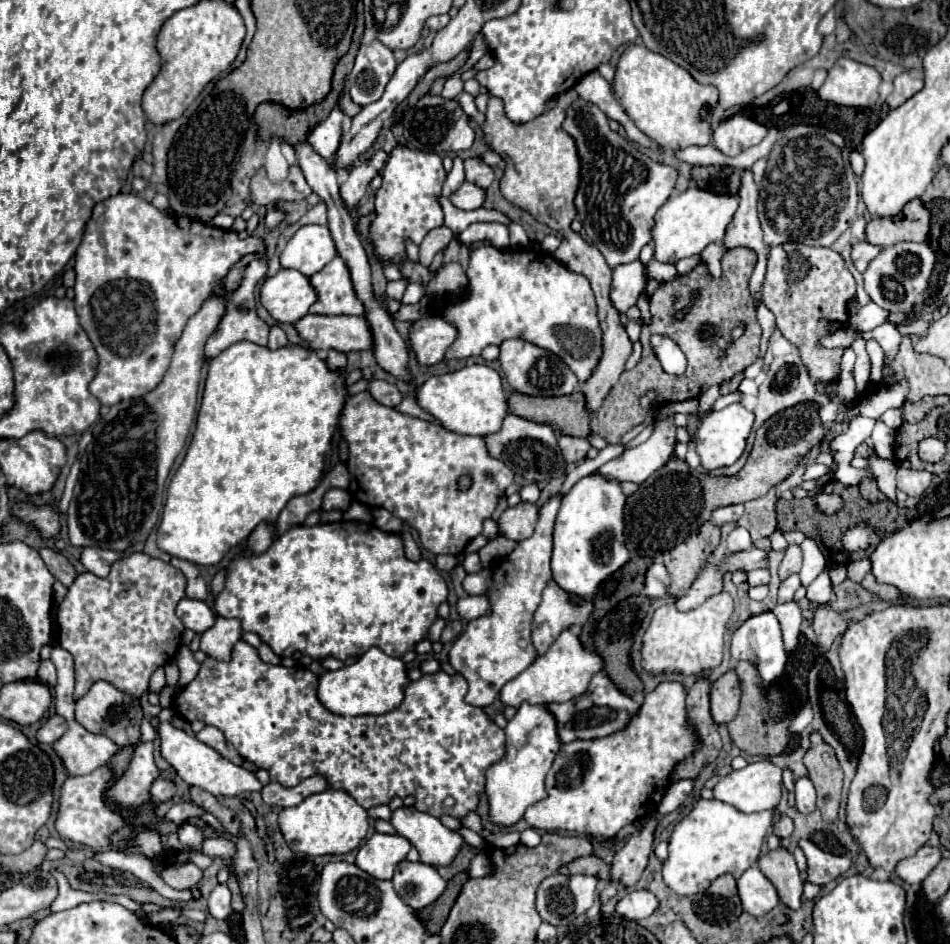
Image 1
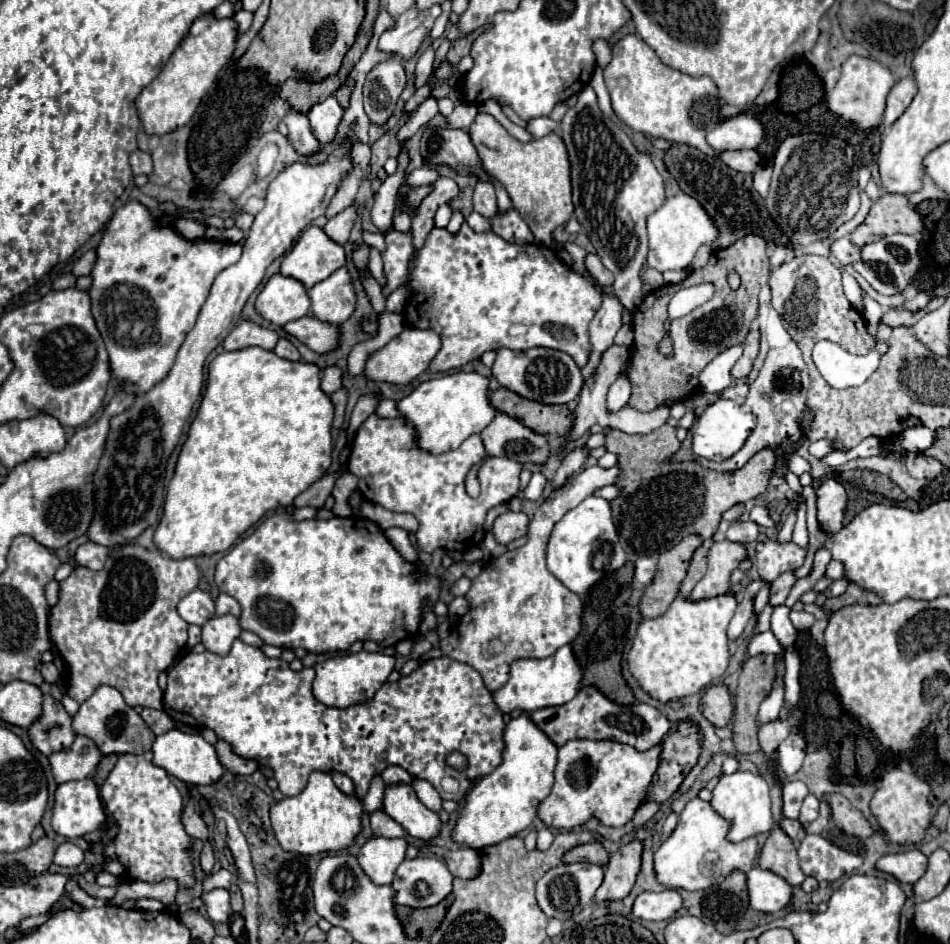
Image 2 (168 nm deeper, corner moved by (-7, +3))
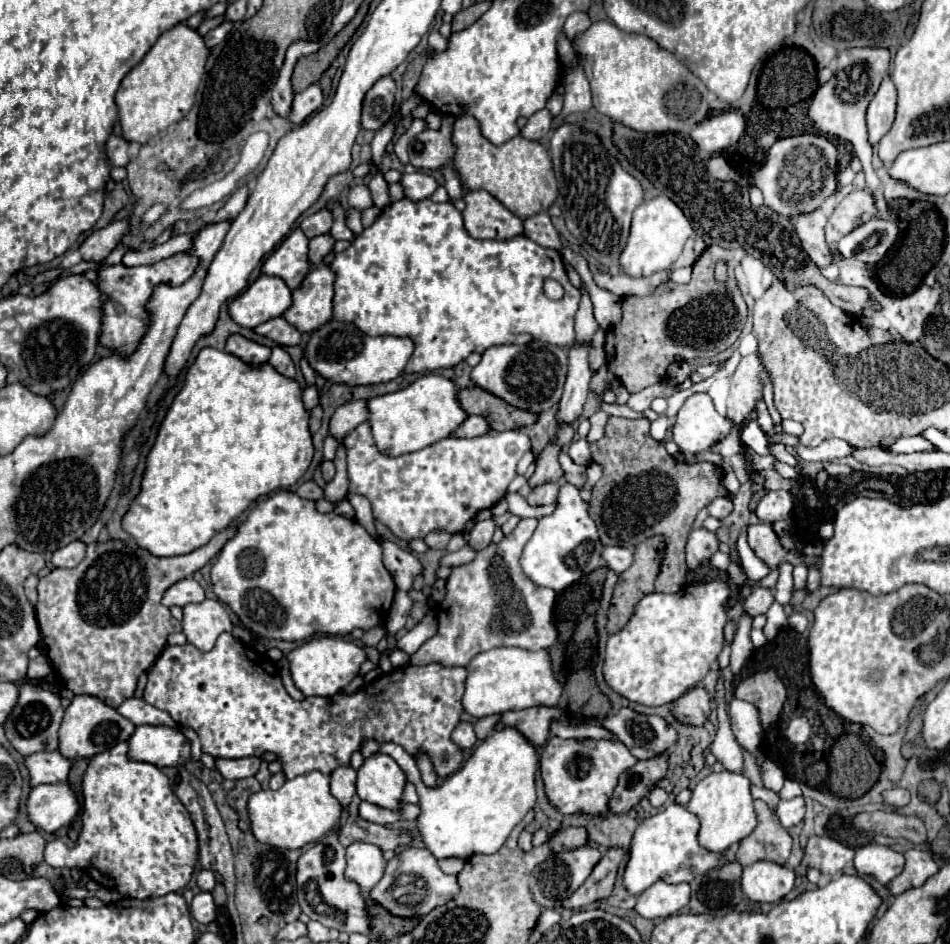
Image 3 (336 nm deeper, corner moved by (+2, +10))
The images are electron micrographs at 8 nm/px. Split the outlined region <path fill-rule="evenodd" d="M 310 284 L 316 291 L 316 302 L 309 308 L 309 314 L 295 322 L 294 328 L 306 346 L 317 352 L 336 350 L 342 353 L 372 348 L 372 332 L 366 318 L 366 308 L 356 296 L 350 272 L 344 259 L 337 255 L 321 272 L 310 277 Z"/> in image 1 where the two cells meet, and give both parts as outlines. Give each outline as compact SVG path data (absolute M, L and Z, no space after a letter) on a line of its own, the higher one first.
M337 255L321 272L310 277L316 291L316 302L309 308L310 314L323 316L362 316L364 304L356 296L350 272L344 259Z
M306 314L294 328L306 346L317 352L336 350L342 353L372 348L372 332L364 315L323 316Z

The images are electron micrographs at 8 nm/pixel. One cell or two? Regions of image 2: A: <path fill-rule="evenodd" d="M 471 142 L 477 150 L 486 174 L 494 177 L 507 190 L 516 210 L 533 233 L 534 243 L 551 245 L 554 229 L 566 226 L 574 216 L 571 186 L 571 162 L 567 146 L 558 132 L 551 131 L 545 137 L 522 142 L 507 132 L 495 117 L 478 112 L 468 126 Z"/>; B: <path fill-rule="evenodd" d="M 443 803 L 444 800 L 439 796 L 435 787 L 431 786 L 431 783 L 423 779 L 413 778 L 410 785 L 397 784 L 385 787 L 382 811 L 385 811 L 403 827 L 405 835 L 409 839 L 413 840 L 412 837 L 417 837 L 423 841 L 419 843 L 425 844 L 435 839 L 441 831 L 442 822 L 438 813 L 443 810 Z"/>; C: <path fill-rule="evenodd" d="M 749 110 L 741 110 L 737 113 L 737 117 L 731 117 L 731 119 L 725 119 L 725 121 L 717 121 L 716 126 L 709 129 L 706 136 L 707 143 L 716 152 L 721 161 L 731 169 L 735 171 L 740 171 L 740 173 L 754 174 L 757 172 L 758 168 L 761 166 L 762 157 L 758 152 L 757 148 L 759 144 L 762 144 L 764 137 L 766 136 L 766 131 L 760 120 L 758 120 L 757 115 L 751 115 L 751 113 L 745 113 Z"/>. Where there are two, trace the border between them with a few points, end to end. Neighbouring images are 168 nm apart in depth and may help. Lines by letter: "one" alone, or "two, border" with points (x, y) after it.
A: one
B: two, border (411, 784), (410, 786), (416, 796), (437, 813)
C: two, border (756, 149), (725, 149), (717, 152)

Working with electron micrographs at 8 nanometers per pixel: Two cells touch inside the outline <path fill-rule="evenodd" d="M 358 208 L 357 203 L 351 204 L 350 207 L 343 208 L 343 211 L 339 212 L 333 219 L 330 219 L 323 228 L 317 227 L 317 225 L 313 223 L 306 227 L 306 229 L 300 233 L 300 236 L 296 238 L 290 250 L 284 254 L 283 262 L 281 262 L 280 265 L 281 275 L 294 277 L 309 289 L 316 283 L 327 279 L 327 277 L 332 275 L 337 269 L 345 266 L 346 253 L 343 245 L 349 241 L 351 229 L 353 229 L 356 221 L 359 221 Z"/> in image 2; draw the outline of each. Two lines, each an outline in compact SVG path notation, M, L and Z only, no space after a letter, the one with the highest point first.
M351 204L350 207L343 208L343 211L339 212L337 216L330 219L327 222L325 227L323 227L323 231L340 243L340 245L345 245L347 241L349 241L351 235L351 229L353 229L356 221L359 221L358 216L358 204Z
M312 223L300 233L300 236L296 238L290 250L284 254L283 262L281 262L280 265L280 273L287 277L294 277L309 289L316 283L327 279L327 277L332 275L337 269L345 266L345 254L343 245L331 239L321 227L317 227L317 225Z

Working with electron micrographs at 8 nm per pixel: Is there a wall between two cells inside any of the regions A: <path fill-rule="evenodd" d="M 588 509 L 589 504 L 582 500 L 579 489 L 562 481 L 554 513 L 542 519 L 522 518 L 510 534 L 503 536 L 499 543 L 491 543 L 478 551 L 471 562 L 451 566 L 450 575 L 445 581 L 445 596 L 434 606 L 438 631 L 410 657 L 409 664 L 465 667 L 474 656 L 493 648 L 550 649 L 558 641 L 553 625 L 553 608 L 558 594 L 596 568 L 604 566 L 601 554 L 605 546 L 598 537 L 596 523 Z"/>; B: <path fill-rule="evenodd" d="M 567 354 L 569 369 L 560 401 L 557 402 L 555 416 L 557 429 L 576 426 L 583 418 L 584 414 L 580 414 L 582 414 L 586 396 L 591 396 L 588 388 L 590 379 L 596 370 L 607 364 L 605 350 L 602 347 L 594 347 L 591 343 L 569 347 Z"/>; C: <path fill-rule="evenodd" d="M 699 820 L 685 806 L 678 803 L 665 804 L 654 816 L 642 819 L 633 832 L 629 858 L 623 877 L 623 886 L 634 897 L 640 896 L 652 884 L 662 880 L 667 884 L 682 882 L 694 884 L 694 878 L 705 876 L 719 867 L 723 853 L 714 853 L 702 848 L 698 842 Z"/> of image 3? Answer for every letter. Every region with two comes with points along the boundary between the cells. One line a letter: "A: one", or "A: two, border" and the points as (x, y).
A: two, border (537, 519), (531, 536), (521, 549), (519, 564), (537, 585), (550, 587), (557, 594)
B: two, border (592, 346), (587, 352), (587, 363), (592, 373)
C: one

